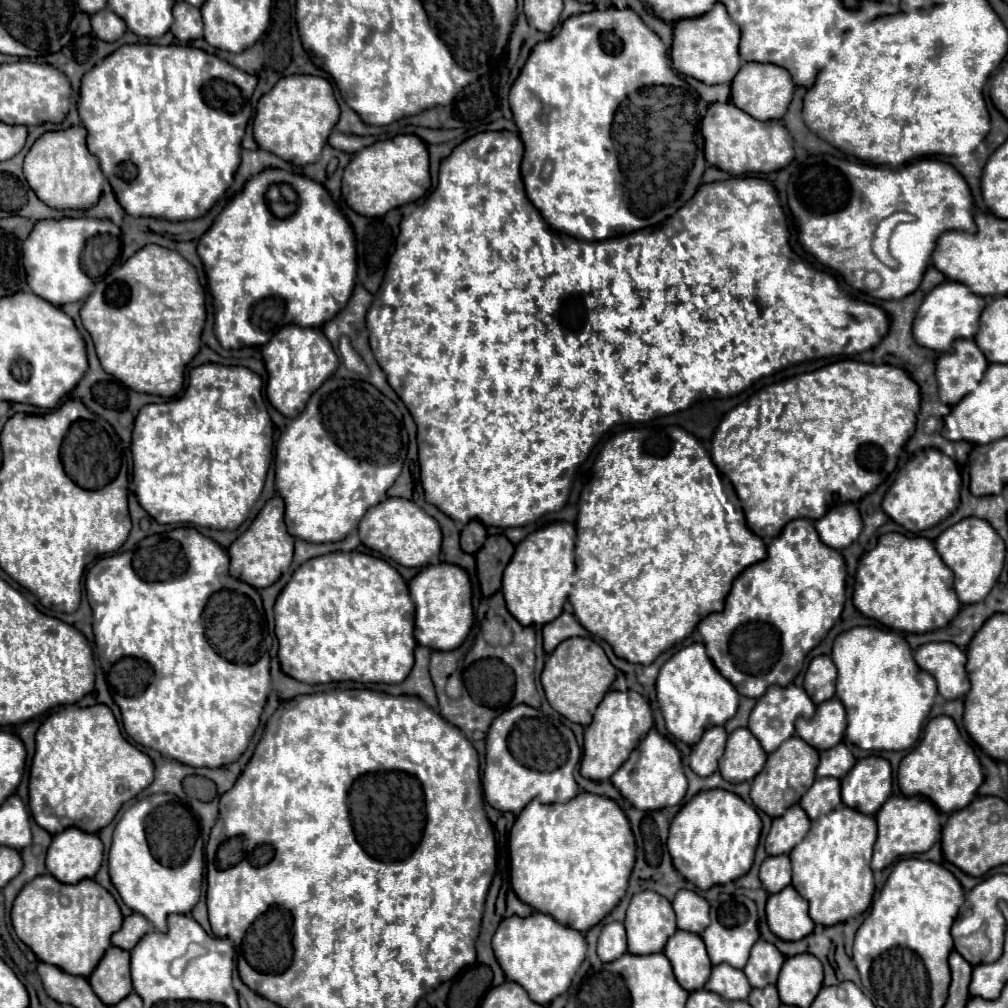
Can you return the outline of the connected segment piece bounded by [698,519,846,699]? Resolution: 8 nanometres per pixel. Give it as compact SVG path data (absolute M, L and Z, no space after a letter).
M810 519L790 521L778 537L768 545L768 559L746 567L732 583L726 597L724 611L710 613L700 621L698 631L704 639L708 657L718 671L736 687L744 697L758 699L770 685L786 687L802 671L806 655L822 641L832 629L834 621L844 609L844 585L846 585L846 563L840 551L824 547Z

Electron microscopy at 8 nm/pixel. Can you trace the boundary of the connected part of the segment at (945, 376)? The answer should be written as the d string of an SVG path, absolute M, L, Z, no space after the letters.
M958 339L954 343L954 349L950 353L942 353L936 361L936 381L938 381L938 393L940 401L946 405L956 405L964 395L974 391L988 367L988 361L984 359L984 353L976 347L974 339Z

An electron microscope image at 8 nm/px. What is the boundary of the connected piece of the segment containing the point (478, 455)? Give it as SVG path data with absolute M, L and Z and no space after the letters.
M510 131L476 133L474 137L466 139L458 147L454 147L454 151L440 165L438 187L422 203L418 203L416 209L410 215L406 215L402 219L400 235L398 235L398 241L396 241L396 251L390 257L390 273L386 271L382 287L374 295L372 307L366 313L366 325L368 325L368 331L372 333L372 335L369 335L369 344L374 357L378 365L382 367L382 371L386 373L390 387L398 393L398 397L404 401L404 405L408 407L408 411L412 413L412 417L416 421L418 461L420 471L422 471L420 479L422 479L422 488L424 493L426 493L426 501L436 505L442 513L446 513L450 519L454 519L454 521L458 521L462 525L472 521L472 519L478 519L480 523L484 523L488 527L502 527L502 529L506 529L506 527L522 527L522 525L528 525L528 523L536 521L544 513L560 511L566 505L566 501L568 501L570 483L572 483L572 477L574 477L578 465L588 457L590 449L600 439L600 435L606 429L610 429L612 425L616 425L616 423L640 423L640 421L650 421L652 417L670 415L670 413L686 409L690 405L690 401L694 401L700 395L726 399L726 397L742 393L746 387L750 387L760 377L766 377L766 375L770 375L770 373L774 373L778 369L784 369L788 365L796 365L796 363L802 363L802 361L808 361L808 359L824 359L824 357L832 357L832 355L854 355L854 353L862 353L866 349L872 349L888 333L890 319L880 307L864 303L864 301L854 301L852 297L848 297L840 289L838 281L832 275L826 275L826 273L820 273L820 271L808 267L808 263L804 259L800 259L792 251L792 247L788 243L790 233L788 233L788 225L786 225L786 215L784 215L784 211L782 211L782 207L778 203L776 189L766 179L747 176L732 177L726 179L726 181L716 181L716 183L706 183L706 185L700 185L700 191L696 191L696 195L684 207L680 207L680 211L676 211L673 216L660 224L660 227L646 227L644 231L634 231L634 233L628 233L628 235L622 235L622 237L614 237L614 239L604 239L604 241L580 241L580 239L574 239L574 237L568 237L568 235L560 235L558 231L554 231L544 221L540 211L530 203L530 199L526 197L526 191L524 191L522 175L520 175L522 157L524 157L524 143L522 143L522 139L516 133L510 133Z

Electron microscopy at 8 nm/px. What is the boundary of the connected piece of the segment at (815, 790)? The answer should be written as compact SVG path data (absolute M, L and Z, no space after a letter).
M818 777L814 785L802 795L800 805L810 819L816 819L842 805L840 799L840 781L834 777Z

